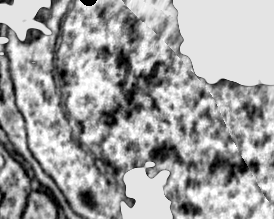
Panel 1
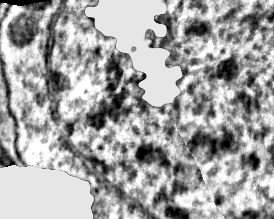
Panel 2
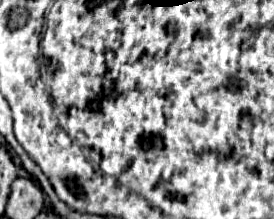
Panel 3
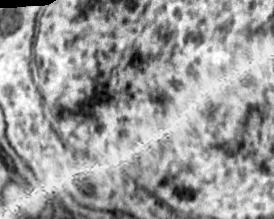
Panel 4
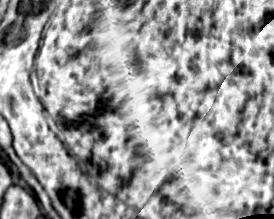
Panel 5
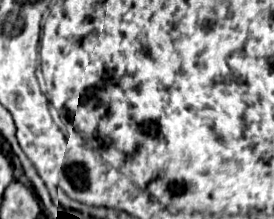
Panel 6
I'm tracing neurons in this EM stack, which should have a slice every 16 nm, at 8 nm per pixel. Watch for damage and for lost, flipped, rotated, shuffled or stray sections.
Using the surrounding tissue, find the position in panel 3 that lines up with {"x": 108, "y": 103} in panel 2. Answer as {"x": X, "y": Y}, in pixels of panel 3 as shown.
{"x": 105, "y": 88}

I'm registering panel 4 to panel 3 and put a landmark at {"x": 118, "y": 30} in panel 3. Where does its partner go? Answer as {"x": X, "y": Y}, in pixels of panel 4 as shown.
{"x": 110, "y": 34}

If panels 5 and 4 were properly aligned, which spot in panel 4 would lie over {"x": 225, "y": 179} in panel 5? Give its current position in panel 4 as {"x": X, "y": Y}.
{"x": 228, "y": 190}

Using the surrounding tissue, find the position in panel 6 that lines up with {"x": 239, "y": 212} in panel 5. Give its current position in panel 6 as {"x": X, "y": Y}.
{"x": 234, "y": 214}

